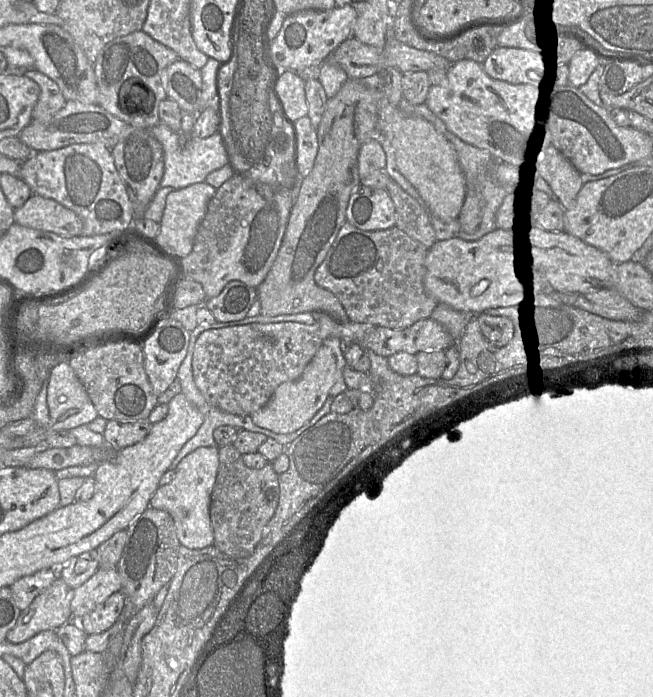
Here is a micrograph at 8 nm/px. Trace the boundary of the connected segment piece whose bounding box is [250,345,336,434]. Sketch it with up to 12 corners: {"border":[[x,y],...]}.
{"border":[[322,345],[302,376],[277,387],[250,415],[278,434],[298,430],[323,406],[336,361]]}

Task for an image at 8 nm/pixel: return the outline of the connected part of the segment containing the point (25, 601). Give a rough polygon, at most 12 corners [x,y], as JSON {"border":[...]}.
{"border":[[57,568],[16,580],[10,589],[20,611],[49,588]]}

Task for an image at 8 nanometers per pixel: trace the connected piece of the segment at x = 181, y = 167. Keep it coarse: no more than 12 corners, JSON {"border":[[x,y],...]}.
{"border":[[164,123],[150,128],[164,155],[159,188],[205,182],[229,163],[219,131],[191,136]]}

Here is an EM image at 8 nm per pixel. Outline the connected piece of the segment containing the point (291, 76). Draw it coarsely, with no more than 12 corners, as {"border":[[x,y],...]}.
{"border":[[281,70],[273,90],[292,122],[308,115],[305,82]]}

